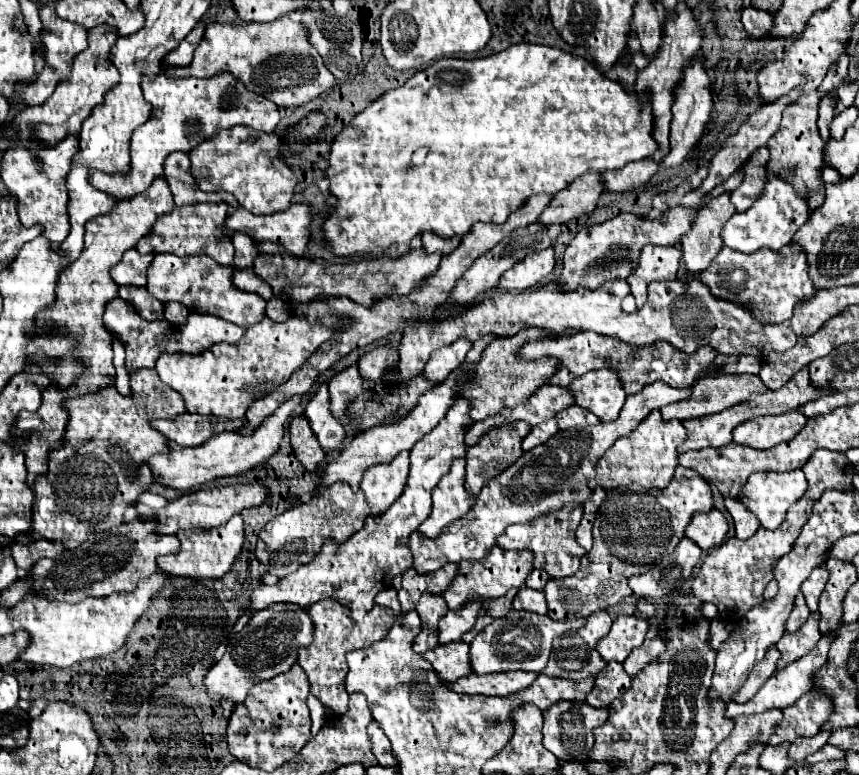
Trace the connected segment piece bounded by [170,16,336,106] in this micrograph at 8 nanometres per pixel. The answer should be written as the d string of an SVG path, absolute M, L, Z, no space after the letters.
M290 16L278 18L274 22L262 24L262 22L242 22L242 24L210 24L206 28L206 34L202 42L198 44L194 52L194 60L186 70L172 70L174 76L214 76L220 72L234 72L236 78L242 78L248 90L254 90L256 94L262 94L270 98L278 106L302 106L320 96L322 92L330 90L336 82L334 74L326 68L322 56L316 52L316 48L310 44L306 28L300 20L292 20Z

